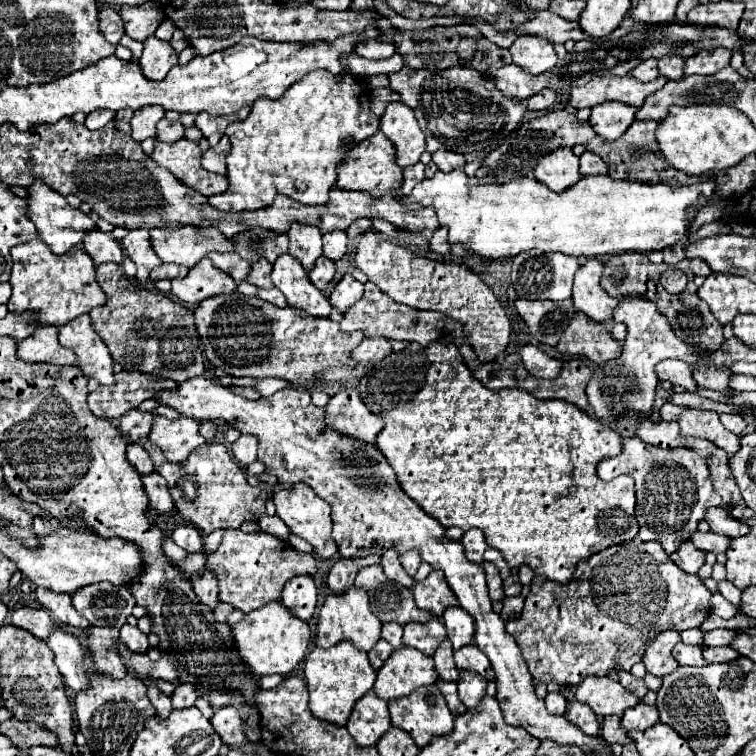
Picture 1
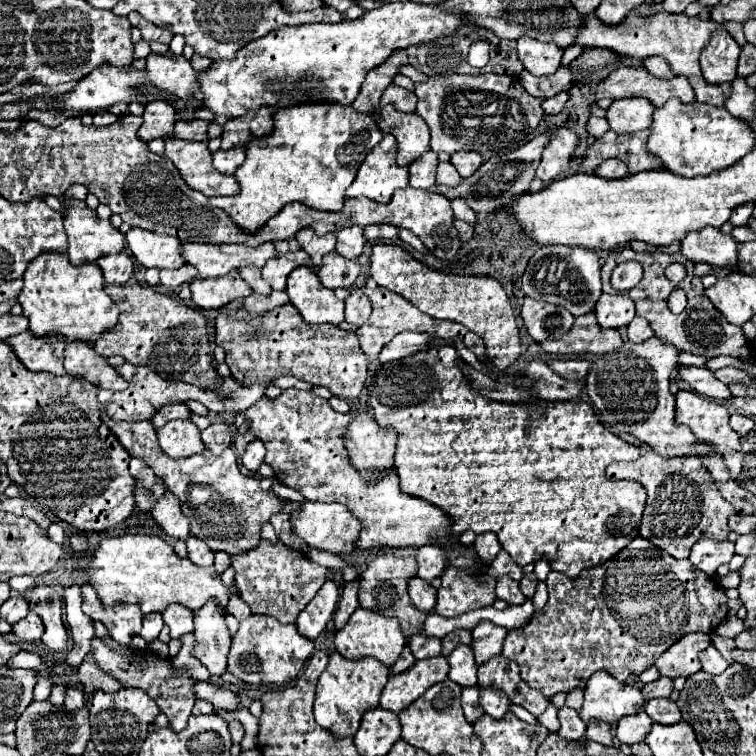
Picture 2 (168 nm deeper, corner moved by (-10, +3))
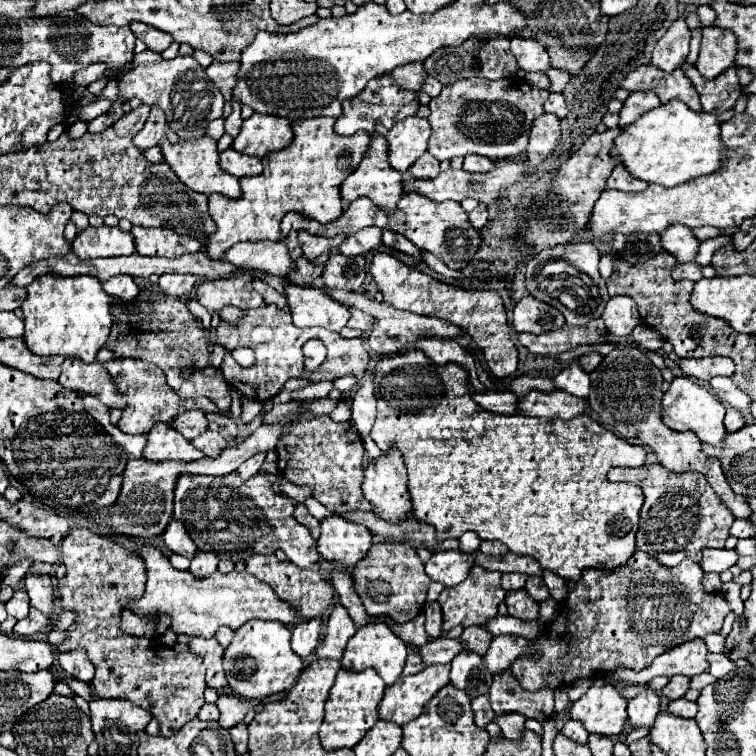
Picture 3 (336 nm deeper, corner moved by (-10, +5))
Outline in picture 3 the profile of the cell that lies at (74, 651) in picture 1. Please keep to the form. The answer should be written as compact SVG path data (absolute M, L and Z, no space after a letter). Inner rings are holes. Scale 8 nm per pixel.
M27 573L25 591L29 593L31 607L39 609L49 619L53 615L53 609L57 609L57 605L59 605L59 599L53 597L53 593L55 593L53 585L55 585L55 581L53 581L51 575L33 575L33 573Z

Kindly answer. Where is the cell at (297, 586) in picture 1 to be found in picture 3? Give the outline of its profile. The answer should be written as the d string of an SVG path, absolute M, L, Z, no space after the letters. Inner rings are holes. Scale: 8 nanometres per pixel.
M315 617L315 619L309 619L305 623L299 623L293 629L291 647L293 647L293 651L299 651L299 655L303 659L307 659L317 649L319 635L321 635L321 625L323 625L321 617Z

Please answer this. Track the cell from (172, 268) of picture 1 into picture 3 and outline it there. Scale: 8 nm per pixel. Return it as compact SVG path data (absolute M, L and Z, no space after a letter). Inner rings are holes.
M165 273L159 279L159 287L163 293L171 297L185 297L195 287L197 277L195 275L179 275L179 273Z

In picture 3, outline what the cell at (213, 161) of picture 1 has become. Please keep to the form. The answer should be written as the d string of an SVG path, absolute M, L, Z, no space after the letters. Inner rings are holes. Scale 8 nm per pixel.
M225 149L219 155L219 165L223 171L227 171L229 175L235 177L245 177L245 175L259 175L259 171L263 171L261 159L259 157L249 157L245 153L239 153L235 149Z

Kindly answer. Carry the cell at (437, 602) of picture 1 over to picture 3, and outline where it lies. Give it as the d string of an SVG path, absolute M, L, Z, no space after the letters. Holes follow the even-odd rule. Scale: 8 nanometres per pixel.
M473 565L465 577L465 581L461 581L459 585L453 587L445 587L443 593L439 595L439 605L443 611L443 631L449 631L457 625L469 627L469 625L481 625L487 619L497 615L497 605L505 599L505 591L499 583L501 573L497 571L487 571L479 565Z

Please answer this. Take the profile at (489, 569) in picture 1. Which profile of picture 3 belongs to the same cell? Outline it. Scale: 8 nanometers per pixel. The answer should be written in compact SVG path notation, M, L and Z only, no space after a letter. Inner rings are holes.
M519 589L519 591L509 591L505 595L505 603L507 603L507 609L509 609L509 615L517 617L517 619L523 619L523 621L531 621L531 619L537 619L537 613L539 613L539 605L537 601L533 601L525 589Z

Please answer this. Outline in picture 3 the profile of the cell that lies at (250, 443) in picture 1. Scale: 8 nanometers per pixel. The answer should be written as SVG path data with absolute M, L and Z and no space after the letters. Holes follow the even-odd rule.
M255 453L255 455L249 457L247 461L243 461L243 465L237 469L237 473L239 473L243 479L249 479L251 475L255 475L255 473L261 469L263 461L265 461L265 453Z

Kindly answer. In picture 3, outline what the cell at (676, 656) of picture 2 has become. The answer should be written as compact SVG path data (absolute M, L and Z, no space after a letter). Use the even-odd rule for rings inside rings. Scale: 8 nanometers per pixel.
M693 639L687 641L679 647L673 647L671 651L659 655L647 669L635 673L635 671L619 671L619 675L609 675L607 681L617 685L617 683L647 683L655 675L701 675L707 671L707 645L703 639Z

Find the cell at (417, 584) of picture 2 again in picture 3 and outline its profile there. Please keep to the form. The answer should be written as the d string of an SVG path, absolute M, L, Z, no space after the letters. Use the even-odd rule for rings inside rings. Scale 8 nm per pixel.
M437 601L425 605L425 631L429 639L437 639L441 635L441 607Z

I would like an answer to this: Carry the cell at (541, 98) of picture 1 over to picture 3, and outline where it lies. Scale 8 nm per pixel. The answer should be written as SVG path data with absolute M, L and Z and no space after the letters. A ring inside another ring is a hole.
M551 93L549 95L549 99L545 101L545 113L553 113L559 119L563 119L567 115L567 105L565 105L563 93Z

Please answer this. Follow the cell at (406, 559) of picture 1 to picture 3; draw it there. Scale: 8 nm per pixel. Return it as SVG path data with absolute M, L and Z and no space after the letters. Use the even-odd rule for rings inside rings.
M437 551L425 563L425 573L433 581L439 581L445 587L451 587L465 579L467 567L473 567L473 559L469 555L463 555L457 551Z

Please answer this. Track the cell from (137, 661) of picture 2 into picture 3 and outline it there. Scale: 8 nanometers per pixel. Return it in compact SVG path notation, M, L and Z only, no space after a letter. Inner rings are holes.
M89 529L69 531L61 543L61 553L67 575L59 581L57 595L63 609L75 611L77 619L69 627L69 637L59 645L59 651L71 651L79 645L85 647L95 667L93 693L97 697L123 697L141 703L141 707L151 711L161 723L163 737L169 737L171 731L179 731L187 721L197 717L205 703L203 691L207 685L203 661L195 653L175 653L155 639L123 635L123 631L119 631L119 611L125 609L123 603L145 591L147 577L143 561L133 551Z

